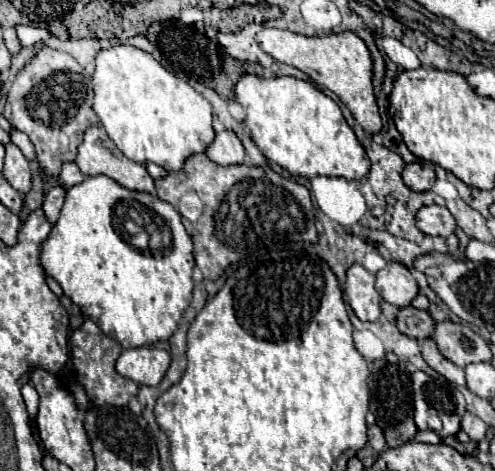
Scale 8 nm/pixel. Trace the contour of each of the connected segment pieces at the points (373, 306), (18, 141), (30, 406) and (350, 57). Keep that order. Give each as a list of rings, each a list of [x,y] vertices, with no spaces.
[[[352,264],[346,272],[346,298],[354,314],[362,322],[374,322],[382,314],[380,312],[382,298],[374,288],[374,274],[370,274],[360,264]]]
[[[12,130],[10,136],[12,136],[12,142],[14,142],[22,152],[24,152],[24,156],[26,156],[30,162],[36,162],[34,144],[30,142],[30,138],[28,138],[24,132],[20,132],[20,130]]]
[[[26,384],[26,386],[22,388],[22,396],[24,396],[24,402],[26,402],[28,414],[30,414],[30,416],[36,416],[38,404],[40,404],[40,398],[38,398],[36,388],[32,388],[32,384]]]
[[[262,28],[256,34],[256,42],[260,44],[264,52],[268,52],[278,62],[296,66],[320,86],[330,88],[344,102],[344,106],[352,112],[356,122],[368,134],[376,134],[382,130],[382,120],[378,114],[378,104],[374,96],[374,86],[372,86],[372,56],[364,40],[358,34],[340,32],[340,34],[330,34],[330,36],[308,38],[290,30]]]

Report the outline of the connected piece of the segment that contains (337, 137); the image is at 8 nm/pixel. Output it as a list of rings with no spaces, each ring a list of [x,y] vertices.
[[[244,74],[234,88],[236,102],[246,110],[244,126],[266,160],[280,164],[292,176],[340,176],[362,180],[368,174],[368,156],[346,124],[338,104],[310,82],[292,76],[260,78]]]

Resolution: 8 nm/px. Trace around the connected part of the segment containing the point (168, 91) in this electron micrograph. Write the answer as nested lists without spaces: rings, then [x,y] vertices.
[[[114,46],[108,50],[100,50],[96,56],[96,70],[92,76],[94,84],[94,112],[100,118],[104,130],[116,148],[130,160],[144,164],[154,162],[166,170],[184,168],[186,158],[198,152],[206,152],[206,148],[214,140],[212,128],[212,106],[210,102],[198,94],[188,82],[176,78],[168,70],[164,70],[152,54],[138,50],[134,46]]]

